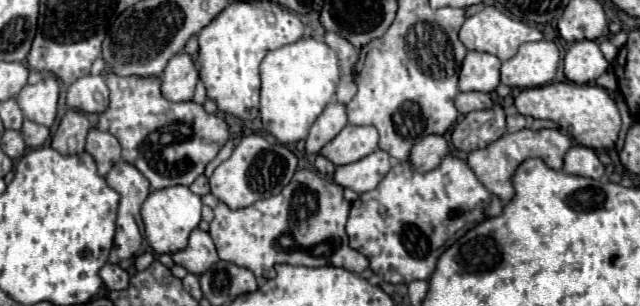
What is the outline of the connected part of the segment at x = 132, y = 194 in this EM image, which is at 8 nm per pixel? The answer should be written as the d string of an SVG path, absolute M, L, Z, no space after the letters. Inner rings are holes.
M118 162L118 166L114 166L108 176L106 182L120 194L120 206L118 206L118 220L116 220L116 238L114 238L114 248L110 254L110 262L126 262L132 260L136 256L136 252L140 250L142 244L142 234L140 234L140 206L144 204L144 200L150 194L150 182L144 178L144 174L130 166L128 162Z

